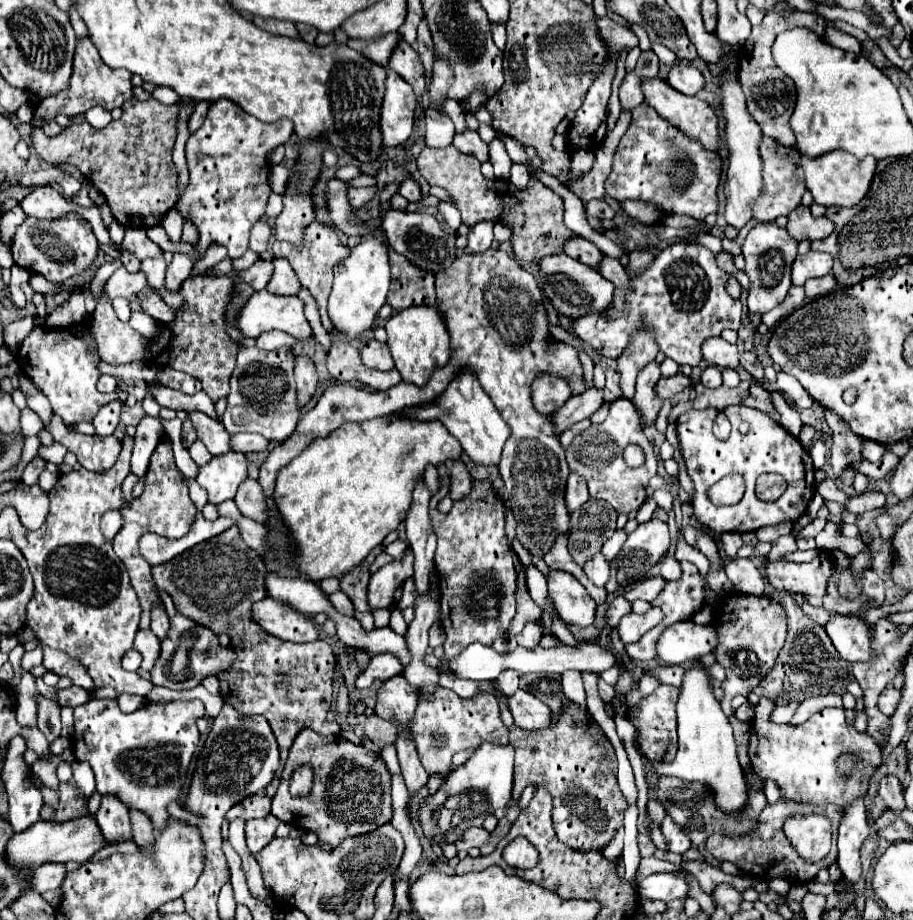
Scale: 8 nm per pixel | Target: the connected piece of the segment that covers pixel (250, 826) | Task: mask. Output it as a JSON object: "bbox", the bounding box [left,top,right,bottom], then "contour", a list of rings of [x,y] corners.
{"bbox":[245,816,279,852],"contour":[[[265,816],[261,820],[247,820],[245,822],[247,848],[251,852],[259,852],[263,846],[267,846],[273,840],[277,826],[279,826],[279,820],[275,816]]]}

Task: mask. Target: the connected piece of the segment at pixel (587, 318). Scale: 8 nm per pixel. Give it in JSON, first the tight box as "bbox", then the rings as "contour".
{"bbox":[573,240,741,366],"contour":[[[687,240],[675,242],[675,244],[667,246],[665,250],[661,250],[659,256],[655,258],[655,262],[645,272],[635,274],[629,280],[629,286],[615,288],[611,310],[603,310],[603,314],[585,314],[583,318],[577,318],[573,322],[573,332],[587,346],[601,352],[603,358],[617,360],[619,354],[629,346],[631,336],[637,330],[651,330],[655,336],[655,342],[659,346],[659,352],[663,352],[667,358],[675,360],[679,366],[683,366],[683,364],[697,366],[701,362],[701,344],[707,338],[719,336],[721,330],[725,330],[725,328],[737,330],[741,324],[741,302],[731,298],[729,292],[725,290],[725,284],[729,278],[731,278],[731,274],[717,266],[715,254],[709,248],[687,242]]]}

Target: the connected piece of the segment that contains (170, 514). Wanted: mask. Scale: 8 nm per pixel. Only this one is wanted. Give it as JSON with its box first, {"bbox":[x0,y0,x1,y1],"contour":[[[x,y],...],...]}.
{"bbox":[113,442,197,628],"contour":[[[161,442],[153,456],[151,456],[151,464],[149,464],[149,470],[143,478],[145,482],[145,492],[133,500],[133,504],[123,510],[123,518],[125,518],[125,524],[123,528],[119,530],[119,534],[115,536],[113,540],[113,548],[115,548],[115,554],[123,560],[127,572],[129,572],[129,578],[131,578],[131,586],[135,588],[139,600],[141,600],[141,608],[143,608],[143,614],[141,614],[141,628],[149,628],[149,622],[151,622],[151,606],[155,602],[159,602],[159,596],[155,592],[155,582],[153,582],[153,576],[151,576],[151,566],[145,558],[141,558],[139,554],[139,538],[147,532],[153,532],[153,534],[159,534],[167,538],[181,538],[189,532],[193,520],[195,520],[195,514],[197,514],[197,508],[195,504],[191,502],[189,498],[189,490],[175,466],[175,460],[173,460],[173,448],[169,442]]]}

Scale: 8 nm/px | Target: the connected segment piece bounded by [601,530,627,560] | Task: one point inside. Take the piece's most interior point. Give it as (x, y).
(611, 548)

